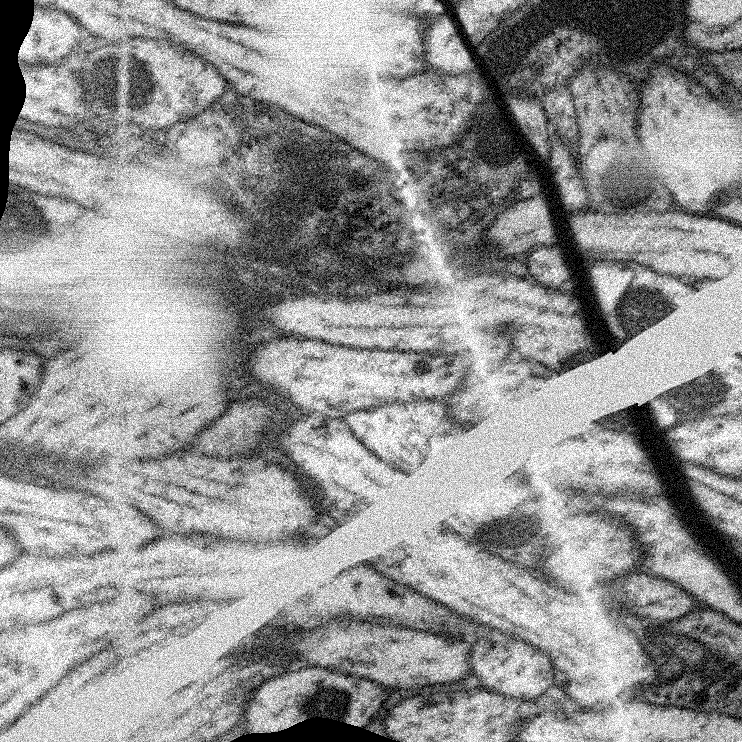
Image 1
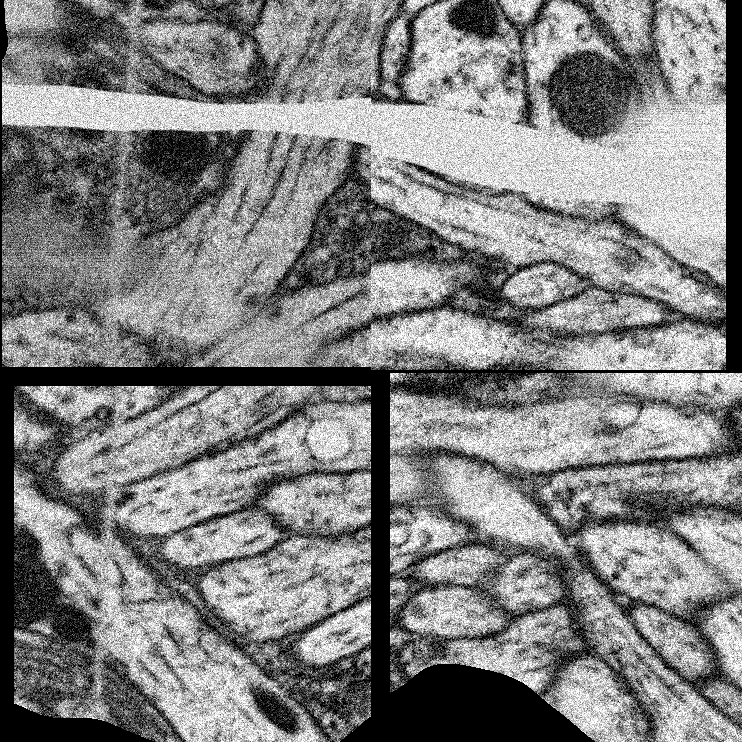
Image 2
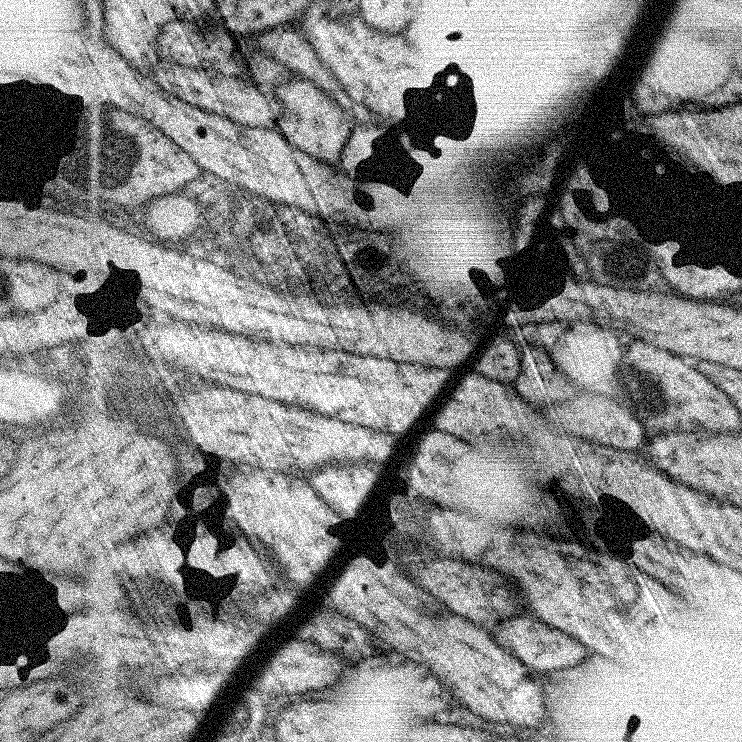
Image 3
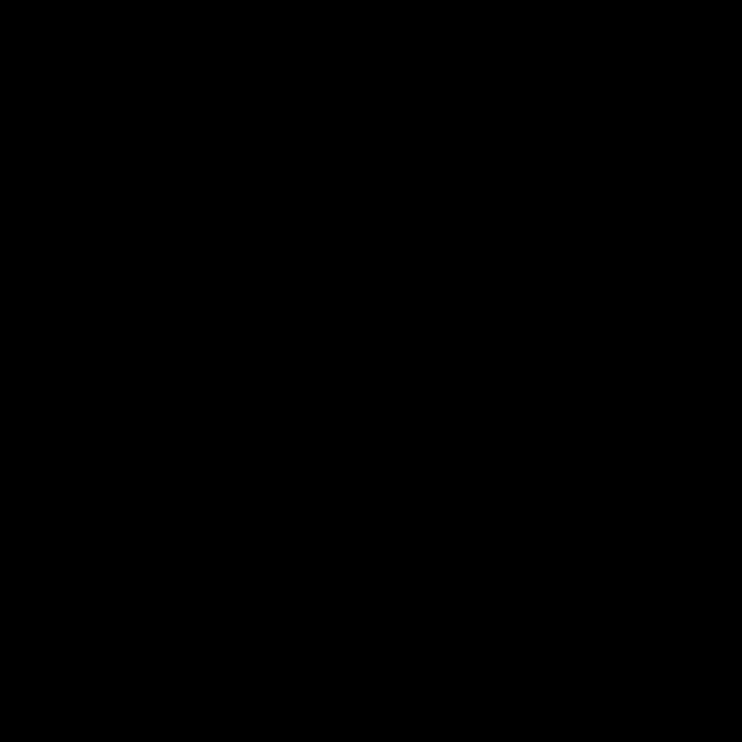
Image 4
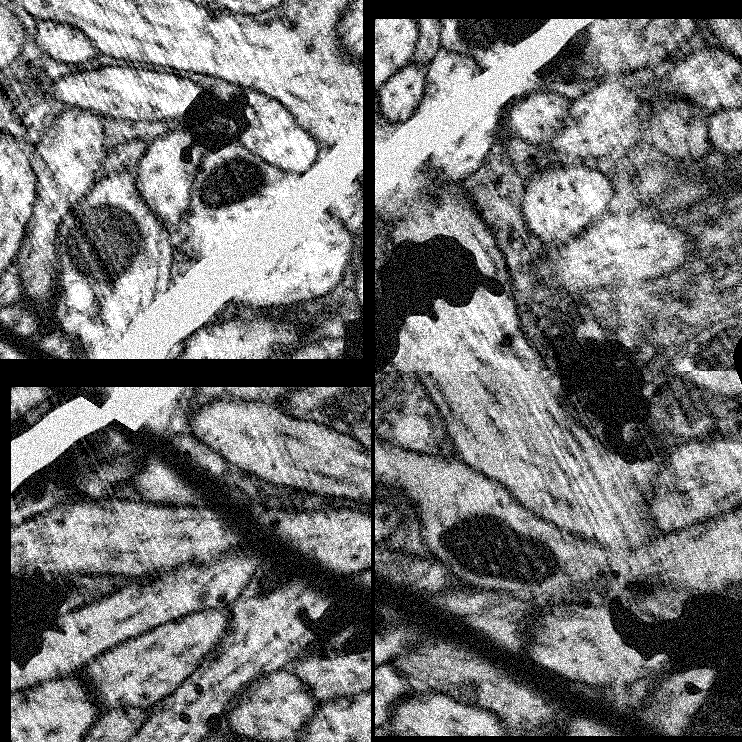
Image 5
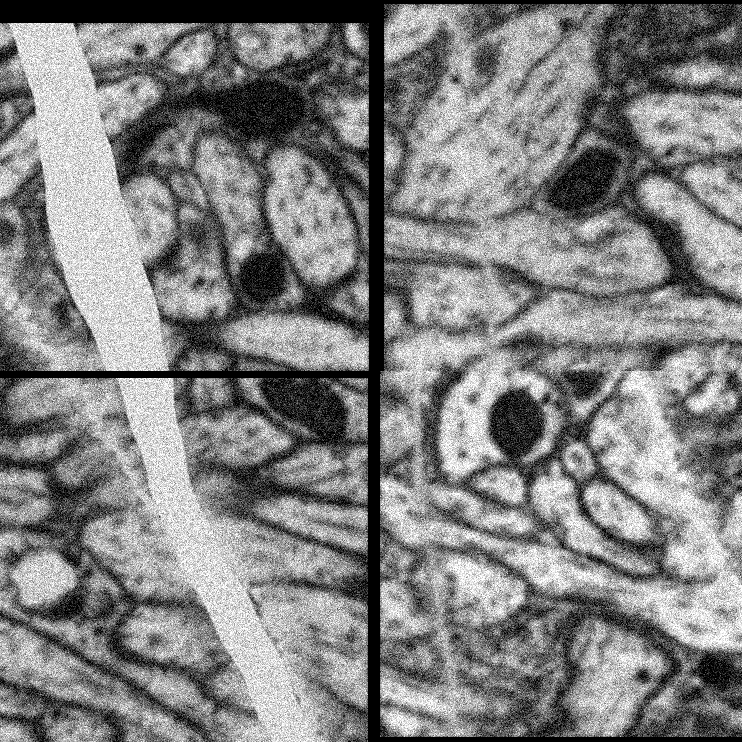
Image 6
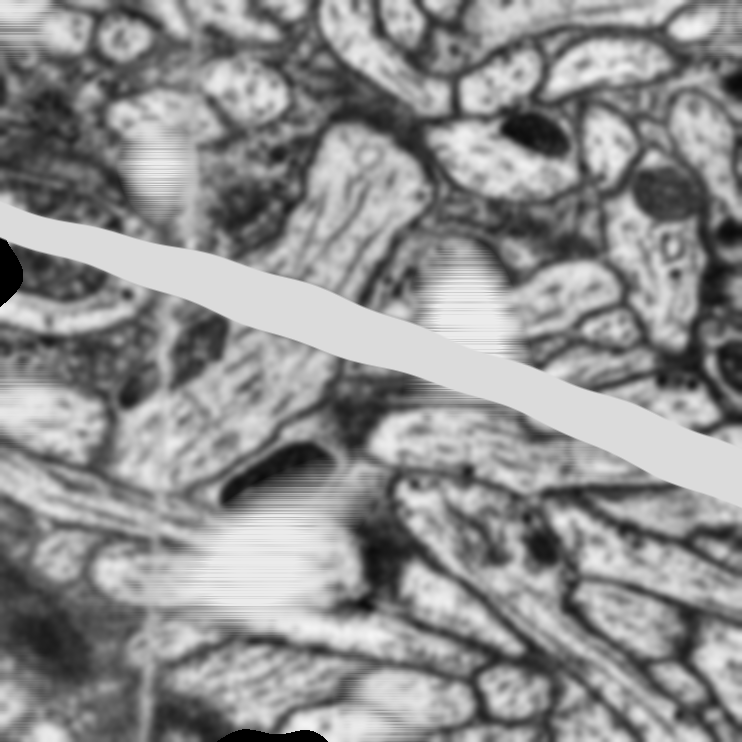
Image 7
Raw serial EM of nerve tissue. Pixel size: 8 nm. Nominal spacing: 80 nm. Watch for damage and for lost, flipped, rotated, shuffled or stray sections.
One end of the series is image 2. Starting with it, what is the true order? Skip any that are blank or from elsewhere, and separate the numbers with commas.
2, 5, 7, 6, 1, 3

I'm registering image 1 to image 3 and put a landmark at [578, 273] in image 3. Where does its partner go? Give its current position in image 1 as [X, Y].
[586, 206]

